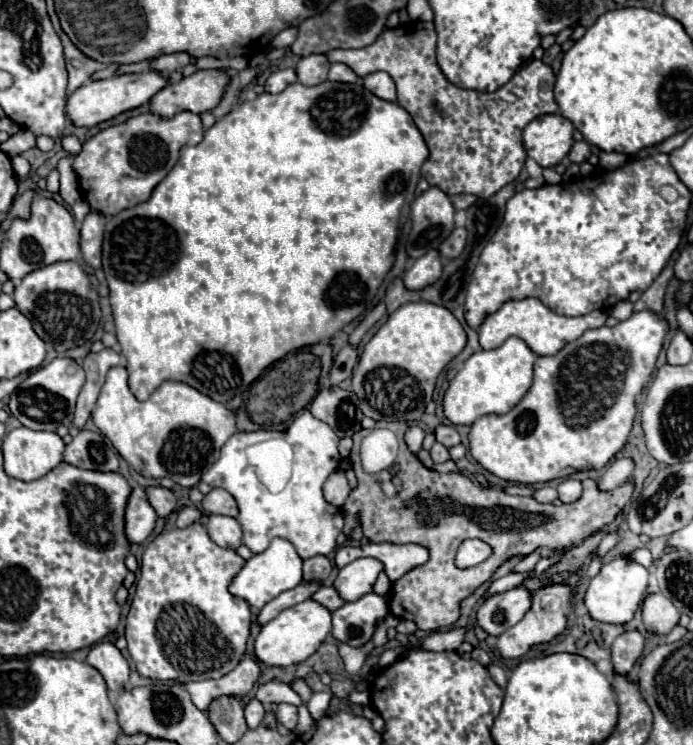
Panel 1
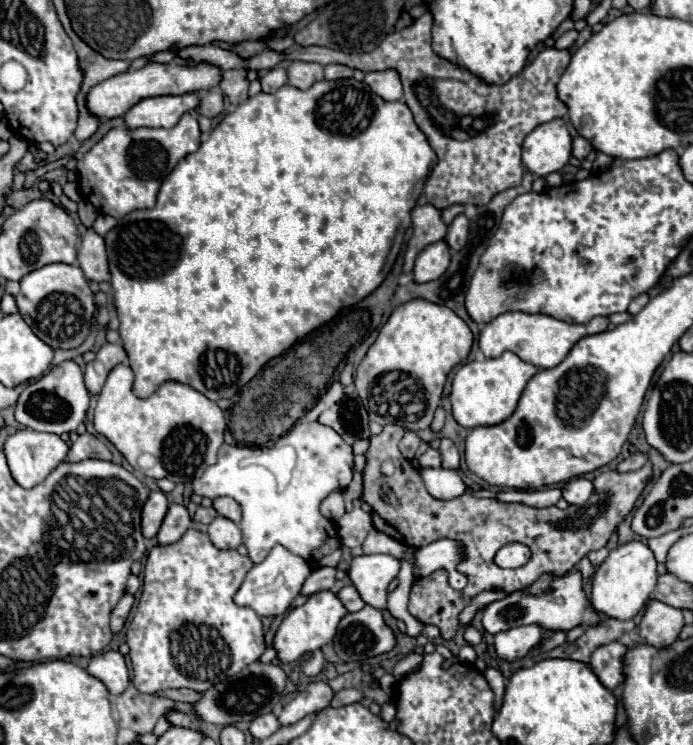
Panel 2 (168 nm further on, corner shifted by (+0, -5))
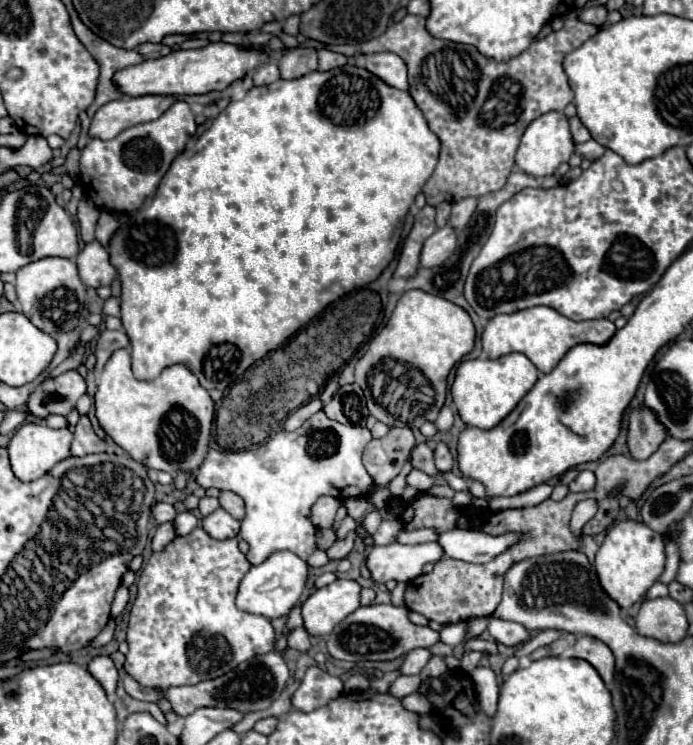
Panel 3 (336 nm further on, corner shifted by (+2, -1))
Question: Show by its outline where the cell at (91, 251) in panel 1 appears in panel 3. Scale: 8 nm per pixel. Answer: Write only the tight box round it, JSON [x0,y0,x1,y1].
[76,242,116,288]

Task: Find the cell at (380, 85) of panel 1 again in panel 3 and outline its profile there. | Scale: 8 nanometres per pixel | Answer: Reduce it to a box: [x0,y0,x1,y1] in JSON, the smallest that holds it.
[366,52,408,90]

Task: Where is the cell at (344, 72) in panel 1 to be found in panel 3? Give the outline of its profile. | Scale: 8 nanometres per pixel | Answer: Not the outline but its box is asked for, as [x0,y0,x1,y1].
[318,50,346,70]

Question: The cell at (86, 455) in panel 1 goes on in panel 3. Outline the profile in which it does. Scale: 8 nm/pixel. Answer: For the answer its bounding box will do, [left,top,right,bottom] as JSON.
[72,416,108,456]

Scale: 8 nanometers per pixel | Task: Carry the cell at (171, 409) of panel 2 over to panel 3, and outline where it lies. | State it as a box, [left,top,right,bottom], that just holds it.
[96,350,214,472]

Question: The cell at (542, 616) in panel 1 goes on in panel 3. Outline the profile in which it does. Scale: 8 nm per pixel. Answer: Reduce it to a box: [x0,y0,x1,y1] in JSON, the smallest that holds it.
[488,618,528,646]

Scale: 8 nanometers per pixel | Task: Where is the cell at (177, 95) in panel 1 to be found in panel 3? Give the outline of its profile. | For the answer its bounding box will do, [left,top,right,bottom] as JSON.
[88,96,174,140]

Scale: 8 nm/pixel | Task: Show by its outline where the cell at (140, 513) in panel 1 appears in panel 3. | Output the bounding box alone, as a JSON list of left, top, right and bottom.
[154,504,176,524]

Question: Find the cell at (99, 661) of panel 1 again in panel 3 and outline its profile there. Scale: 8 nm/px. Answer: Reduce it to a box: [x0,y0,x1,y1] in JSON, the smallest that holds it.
[88,656,118,698]

